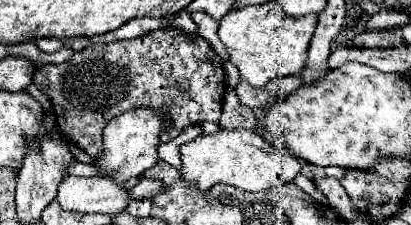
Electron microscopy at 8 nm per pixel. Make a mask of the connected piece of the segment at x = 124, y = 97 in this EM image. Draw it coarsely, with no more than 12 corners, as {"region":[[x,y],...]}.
{"region":[[176,27],[38,67],[56,127],[92,157],[148,107],[162,143],[218,123],[226,73]]}

